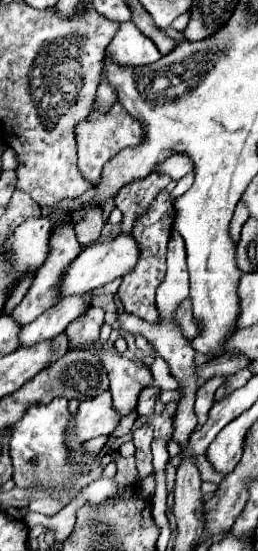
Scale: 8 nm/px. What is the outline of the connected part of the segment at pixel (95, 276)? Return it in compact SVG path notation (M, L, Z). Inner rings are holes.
M116 235L110 241L98 241L94 245L88 245L82 249L80 257L76 257L68 271L64 273L64 281L62 281L62 295L74 295L74 293L86 293L92 289L98 289L114 279L124 277L126 273L130 273L136 267L136 261L140 259L140 247L136 243L136 239L132 235Z

